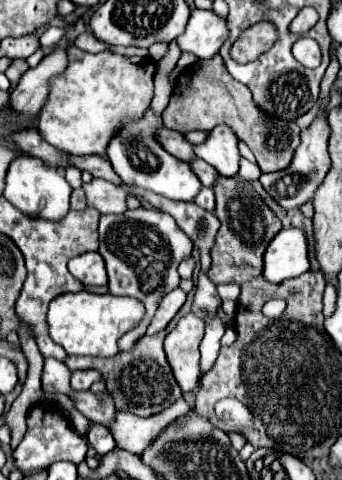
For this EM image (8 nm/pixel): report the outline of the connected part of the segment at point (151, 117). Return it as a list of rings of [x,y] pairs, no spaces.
[[[147,109],[139,121],[129,123],[113,137],[111,145],[107,147],[107,157],[115,173],[123,179],[123,183],[137,185],[141,189],[153,191],[173,201],[193,201],[193,197],[201,189],[201,181],[185,161],[179,161],[173,155],[165,153],[165,149],[155,141],[153,133],[155,133],[155,127],[161,123],[163,123],[161,117],[157,117],[151,109]]]

